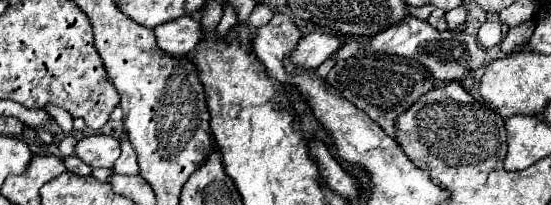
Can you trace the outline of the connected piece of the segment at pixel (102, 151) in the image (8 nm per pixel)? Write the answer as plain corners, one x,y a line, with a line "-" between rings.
91,135
91,137
83,137
77,147
75,147
75,155
85,161
91,167
107,167
111,169
115,159
119,157
121,149
119,149
119,139
115,137
107,137
107,135

